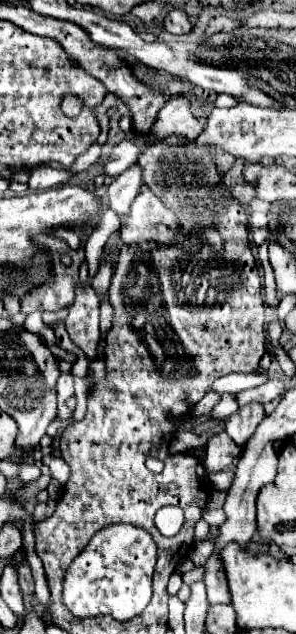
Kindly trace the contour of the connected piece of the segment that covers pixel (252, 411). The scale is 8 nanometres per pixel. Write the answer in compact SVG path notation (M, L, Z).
M247 403L245 407L241 407L237 413L233 413L227 419L227 435L235 439L235 443L245 445L247 439L253 435L255 427L265 419L265 409L261 403Z

